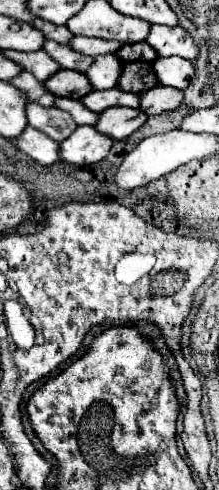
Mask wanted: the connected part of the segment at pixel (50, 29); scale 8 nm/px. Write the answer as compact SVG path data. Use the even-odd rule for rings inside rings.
M35 18L35 20L33 20L33 26L35 26L37 30L41 30L41 32L45 34L45 38L55 40L55 42L59 42L59 44L69 44L71 38L73 38L73 34L67 30L67 26L57 26L57 24L47 22L47 20L41 20L41 18Z

